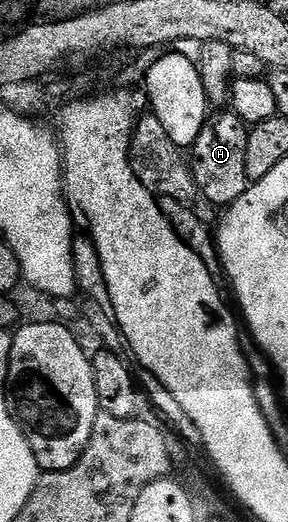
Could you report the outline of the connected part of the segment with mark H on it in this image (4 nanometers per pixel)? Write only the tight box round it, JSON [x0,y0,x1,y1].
[190,112,249,208]

